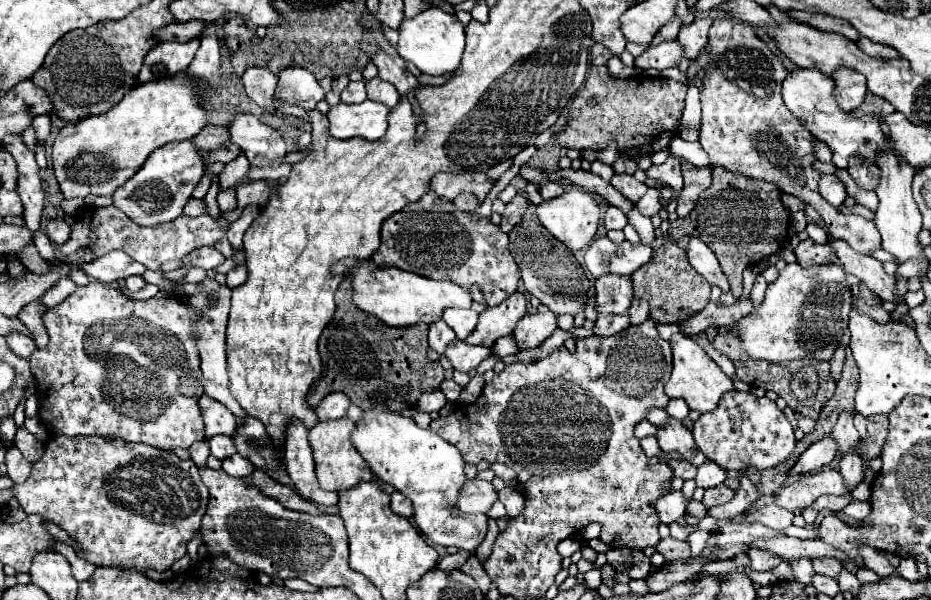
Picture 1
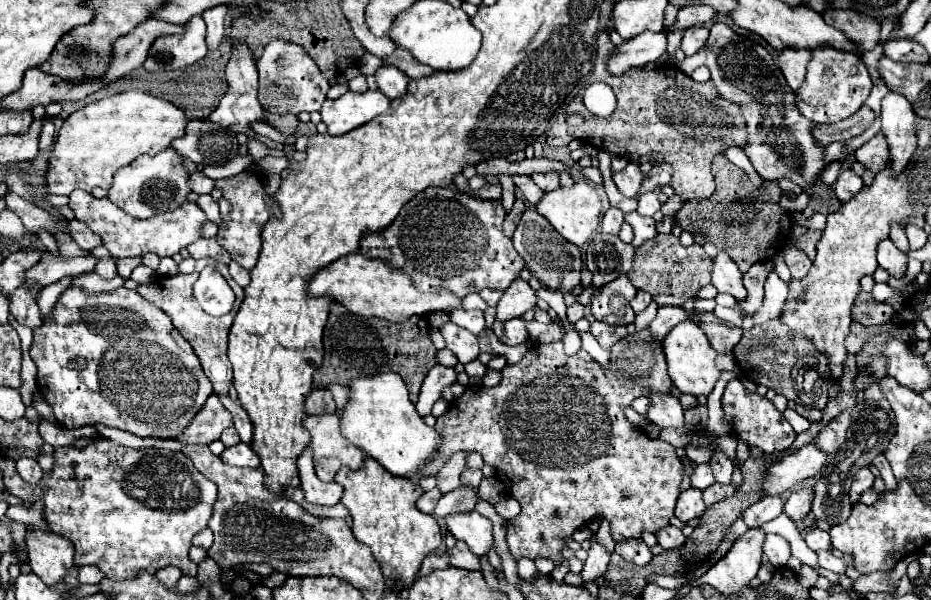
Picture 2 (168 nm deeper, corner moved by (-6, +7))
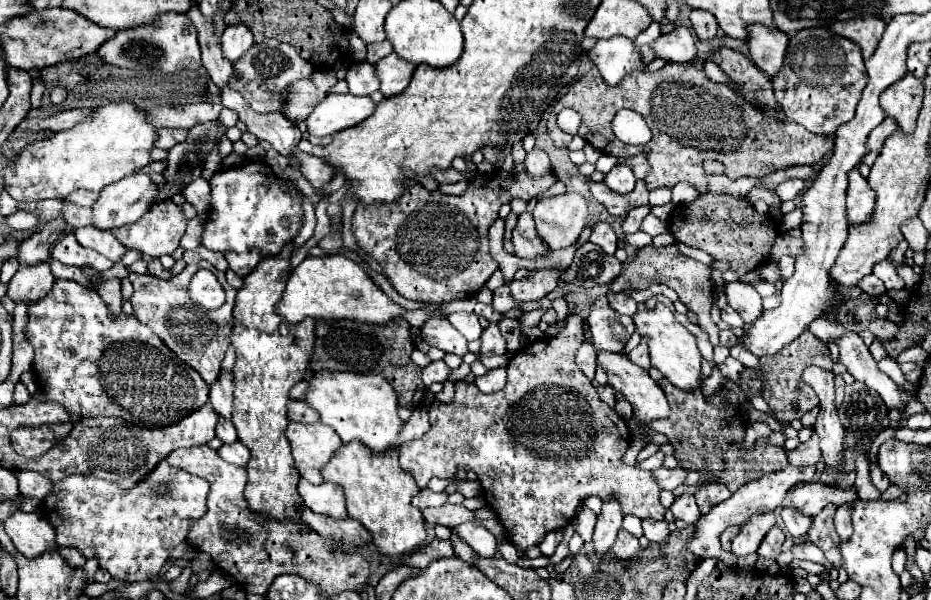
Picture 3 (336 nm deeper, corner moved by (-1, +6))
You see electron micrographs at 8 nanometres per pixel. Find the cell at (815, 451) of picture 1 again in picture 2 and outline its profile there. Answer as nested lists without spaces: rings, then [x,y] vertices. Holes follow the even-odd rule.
[[[805,445],[793,455],[785,455],[781,461],[771,465],[767,477],[763,479],[763,497],[765,495],[783,495],[793,485],[803,479],[817,477],[825,463],[827,455],[819,451],[815,445]]]

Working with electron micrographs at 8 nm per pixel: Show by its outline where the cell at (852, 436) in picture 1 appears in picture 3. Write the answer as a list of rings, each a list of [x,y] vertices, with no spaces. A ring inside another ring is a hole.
[[[814,432],[808,442],[802,442],[796,450],[788,452],[788,460],[790,460],[790,464],[798,464],[798,466],[804,466],[804,464],[816,466],[818,460],[822,458],[820,454],[822,454],[820,452],[820,440],[818,440],[818,434]]]

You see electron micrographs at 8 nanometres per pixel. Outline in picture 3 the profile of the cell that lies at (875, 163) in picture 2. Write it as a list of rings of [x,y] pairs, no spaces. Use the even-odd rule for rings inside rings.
[[[884,118],[884,122],[870,132],[870,136],[866,140],[866,150],[868,152],[872,152],[872,150],[878,150],[880,152],[882,146],[884,146],[884,140],[890,134],[894,134],[894,122],[892,122],[892,118]]]

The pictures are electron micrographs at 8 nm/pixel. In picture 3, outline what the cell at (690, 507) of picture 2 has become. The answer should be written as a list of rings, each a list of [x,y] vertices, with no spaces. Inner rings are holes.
[[[682,494],[674,500],[674,504],[670,506],[672,514],[678,518],[678,520],[684,520],[686,524],[696,524],[698,518],[702,516],[698,506],[696,506],[696,500],[692,494]]]

